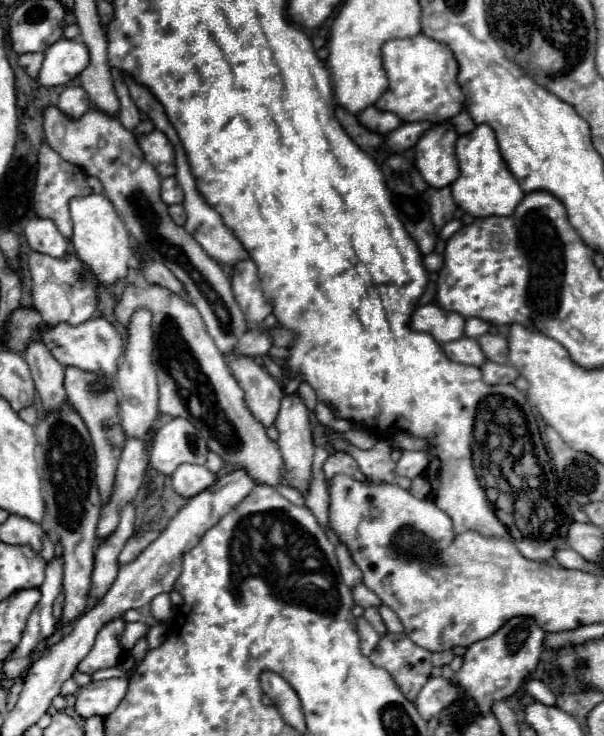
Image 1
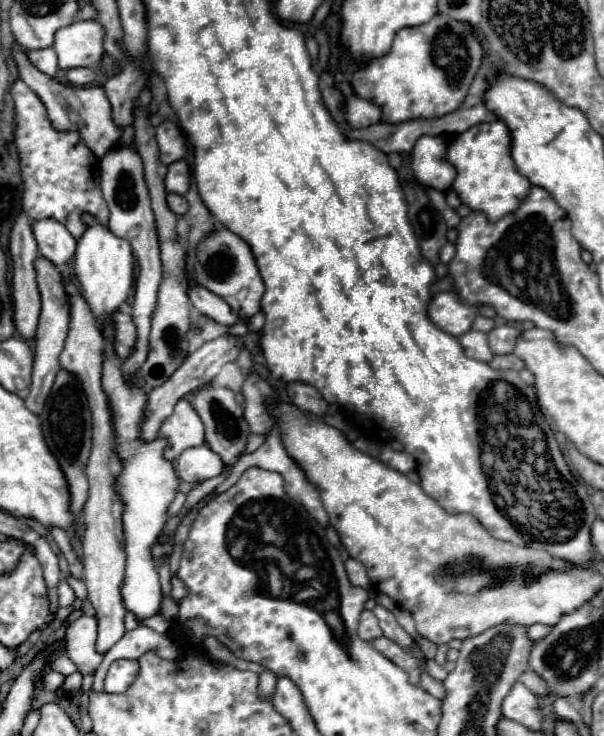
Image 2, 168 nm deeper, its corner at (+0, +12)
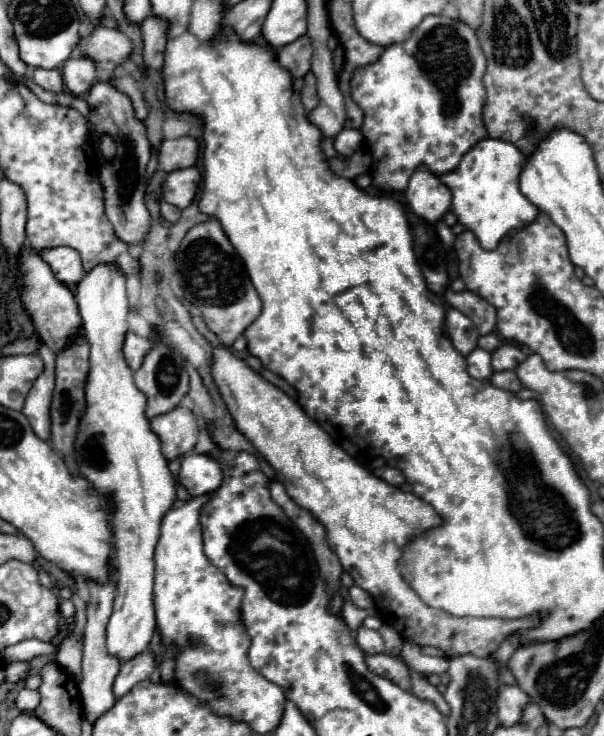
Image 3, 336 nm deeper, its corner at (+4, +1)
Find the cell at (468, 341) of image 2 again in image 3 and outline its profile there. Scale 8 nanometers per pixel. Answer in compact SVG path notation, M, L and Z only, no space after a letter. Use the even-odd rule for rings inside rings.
M476 347L468 357L466 357L468 373L474 379L488 379L492 375L492 365L490 365L490 351L484 351Z

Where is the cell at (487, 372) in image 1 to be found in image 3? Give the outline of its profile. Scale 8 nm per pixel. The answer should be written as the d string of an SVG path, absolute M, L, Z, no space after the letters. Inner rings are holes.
M498 371L498 373L492 373L490 381L492 381L496 387L506 389L506 391L514 391L514 393L516 393L516 391L522 389L522 383L520 383L520 379L516 377L514 371Z

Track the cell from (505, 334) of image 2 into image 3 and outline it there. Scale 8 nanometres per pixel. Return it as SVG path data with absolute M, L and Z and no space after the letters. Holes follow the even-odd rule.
M500 343L500 347L496 351L492 351L492 367L494 371L506 371L506 369L514 369L520 361L524 361L526 355L520 351L518 345L514 343Z

